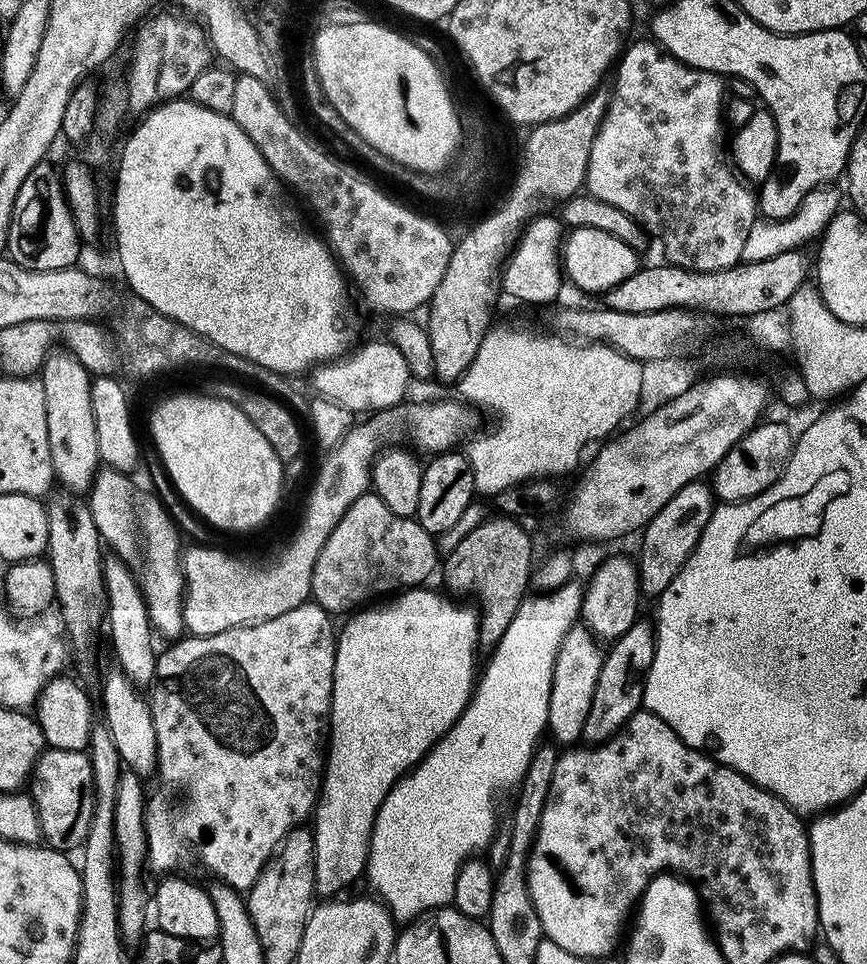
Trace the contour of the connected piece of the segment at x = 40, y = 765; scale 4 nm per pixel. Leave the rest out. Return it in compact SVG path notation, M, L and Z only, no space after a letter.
M45 747L32 767L30 795L38 810L43 843L65 854L72 854L75 848L76 851L83 849L84 839L90 834L96 805L91 755L87 751Z

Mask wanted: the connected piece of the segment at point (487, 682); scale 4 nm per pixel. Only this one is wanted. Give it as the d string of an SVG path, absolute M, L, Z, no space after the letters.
M576 582L564 584L554 592L545 592L543 594L529 595L518 606L506 634L496 643L496 647L491 649L490 656L492 661L488 664L488 669L481 671L478 676L478 687L473 691L472 699L469 700L456 721L454 727L449 730L448 735L444 736L424 755L424 759L411 769L407 774L401 776L399 782L386 794L382 806L376 815L376 821L372 827L372 841L368 847L368 866L366 869L366 880L372 883L372 888L377 897L382 901L385 908L392 913L393 920L397 922L411 922L423 912L430 912L433 908L443 908L451 901L454 894L454 882L458 878L458 870L479 850L487 849L492 837L496 835L498 819L496 820L496 795L499 792L508 792L519 789L520 783L524 780L526 770L530 766L532 753L536 751L541 743L542 737L548 727L548 707L550 706L550 690L552 689L552 679L554 678L554 662L558 658L558 650L564 641L564 635L574 627L578 617L582 612L582 588L576 585Z

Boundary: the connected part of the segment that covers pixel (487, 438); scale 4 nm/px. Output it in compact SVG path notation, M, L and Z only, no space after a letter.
M493 327L485 334L482 346L478 346L478 354L474 354L474 362L470 362L458 382L459 395L467 403L496 415L493 432L481 431L466 444L474 486L481 497L494 498L525 480L557 478L563 472L575 473L584 447L607 441L629 419L627 416L637 411L641 393L641 361L632 360L609 344L573 342L563 335L555 335L539 336L536 332Z

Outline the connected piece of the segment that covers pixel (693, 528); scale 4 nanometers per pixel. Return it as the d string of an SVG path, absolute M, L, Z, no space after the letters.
M693 482L682 486L649 524L642 529L640 540L640 556L638 567L640 569L640 591L645 597L659 598L678 578L682 566L690 558L694 546L698 546L698 538L702 538L702 530L706 530L706 522L710 522L714 507L714 493L707 483Z

